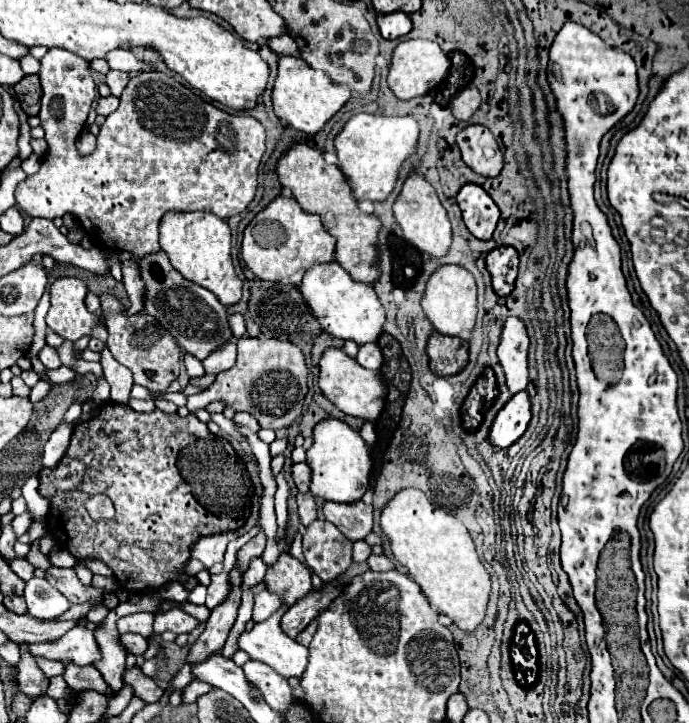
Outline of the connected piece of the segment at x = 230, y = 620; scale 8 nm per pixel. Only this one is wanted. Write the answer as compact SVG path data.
M235 567L231 571L231 593L225 603L217 605L211 611L211 617L205 625L205 631L193 643L187 655L187 663L203 663L209 655L215 655L223 649L223 643L235 623L237 609L241 603L241 571Z

